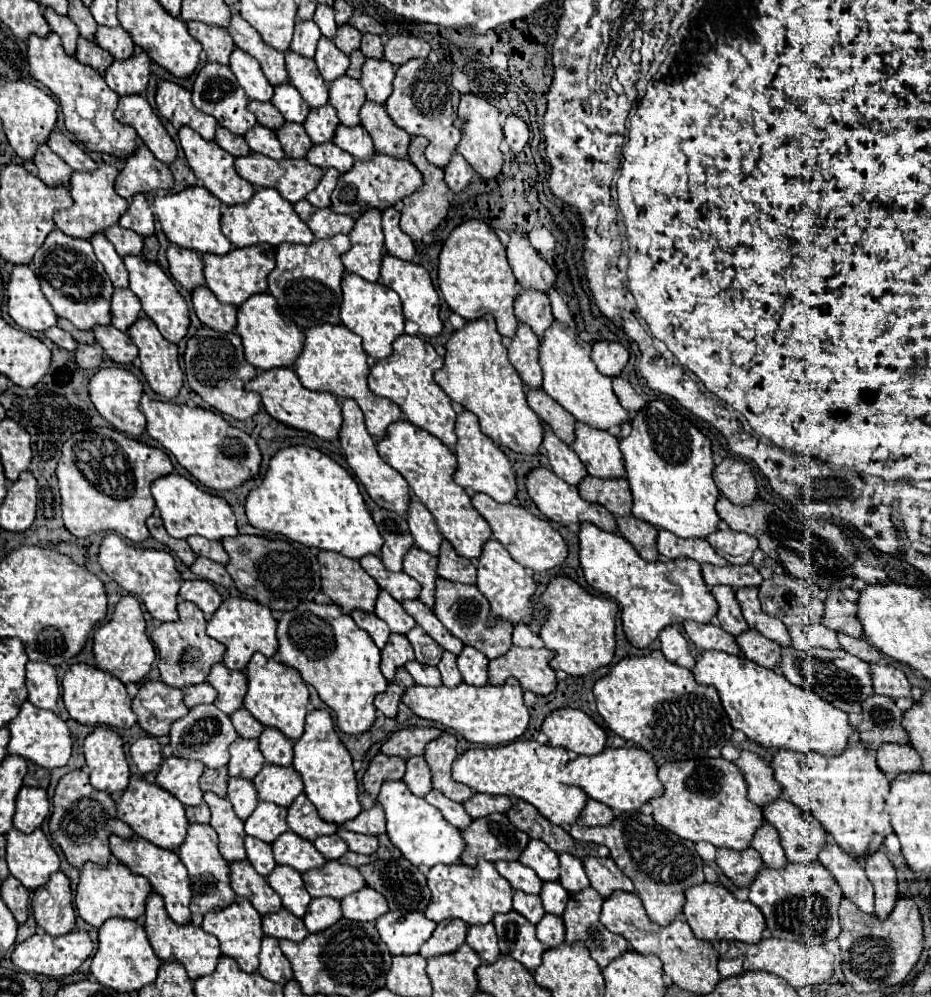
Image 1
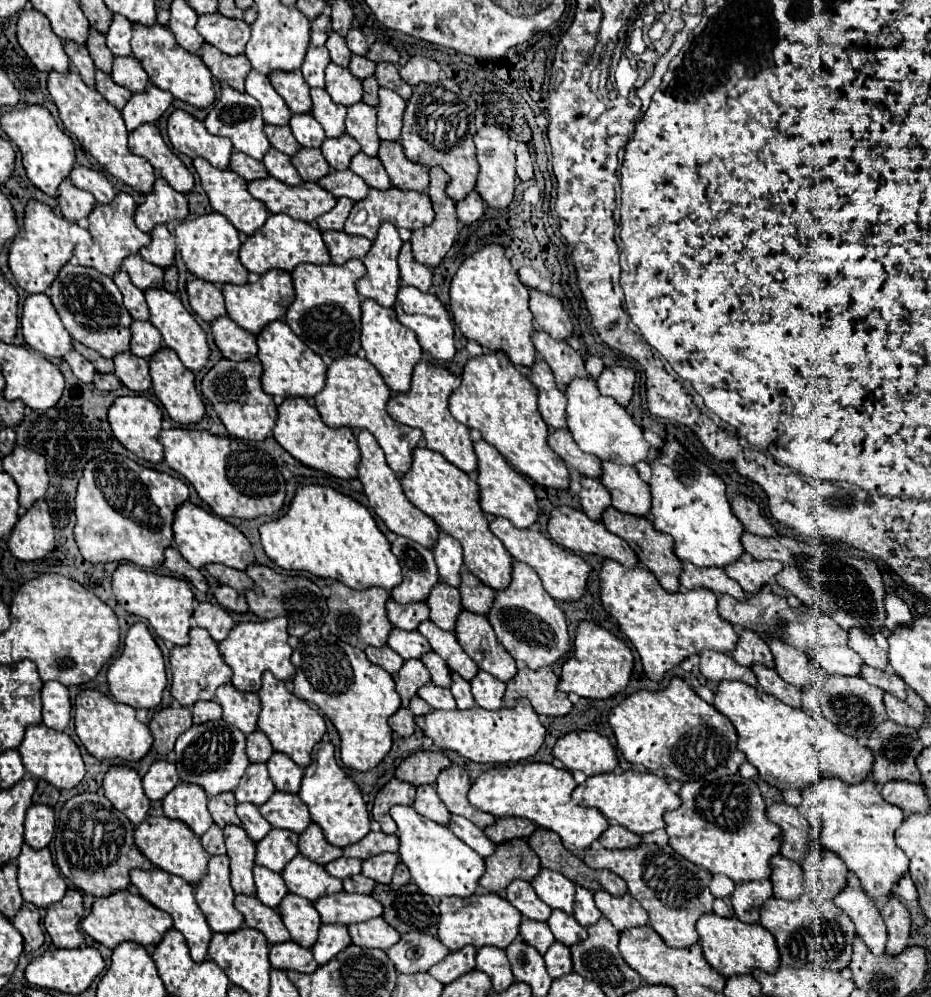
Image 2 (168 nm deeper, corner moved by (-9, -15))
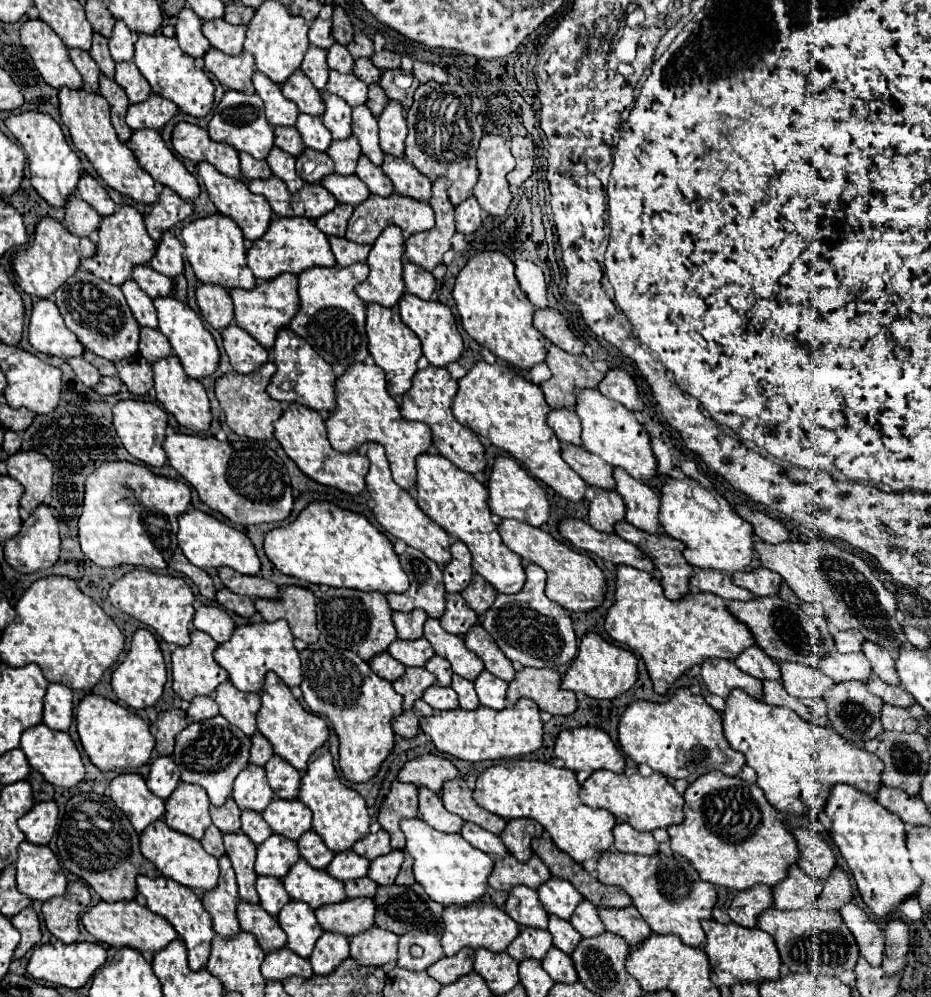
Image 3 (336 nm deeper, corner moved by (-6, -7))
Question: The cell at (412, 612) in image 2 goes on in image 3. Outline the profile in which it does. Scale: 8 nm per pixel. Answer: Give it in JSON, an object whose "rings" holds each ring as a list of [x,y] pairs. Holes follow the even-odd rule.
{"rings":[[[412,610],[412,612],[392,612],[392,620],[398,632],[398,638],[404,640],[416,640],[422,636],[422,626],[428,614],[424,610]]]}

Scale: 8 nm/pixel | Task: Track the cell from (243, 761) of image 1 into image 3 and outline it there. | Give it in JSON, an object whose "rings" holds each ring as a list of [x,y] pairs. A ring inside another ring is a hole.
{"rings":[[[248,764],[238,774],[238,778],[234,782],[232,798],[236,800],[236,804],[242,810],[250,808],[250,810],[262,812],[270,804],[270,800],[274,798],[274,792],[266,780],[266,770],[262,766]]]}

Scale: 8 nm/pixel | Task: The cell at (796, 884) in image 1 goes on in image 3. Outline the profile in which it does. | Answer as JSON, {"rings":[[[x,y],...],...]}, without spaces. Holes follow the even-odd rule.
{"rings":[[[772,906],[758,916],[756,926],[774,938],[782,964],[786,964],[792,972],[824,972],[838,976],[844,970],[852,970],[856,964],[858,944],[836,910],[778,910]]]}

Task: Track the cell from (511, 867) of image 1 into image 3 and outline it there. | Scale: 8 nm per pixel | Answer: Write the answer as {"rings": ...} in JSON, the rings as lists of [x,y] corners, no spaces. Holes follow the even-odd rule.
{"rings":[[[514,886],[508,892],[504,910],[520,926],[536,926],[536,928],[548,926],[548,912],[544,910],[542,902],[538,900],[538,894],[528,886]]]}

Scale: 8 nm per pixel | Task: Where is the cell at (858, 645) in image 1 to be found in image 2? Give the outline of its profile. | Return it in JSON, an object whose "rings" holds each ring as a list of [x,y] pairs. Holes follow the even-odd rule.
{"rings":[[[863,666],[861,676],[863,676],[869,684],[881,688],[883,692],[893,694],[893,696],[899,698],[899,700],[905,700],[905,698],[907,698],[907,686],[905,686],[905,682],[903,682],[897,674],[881,672],[881,670],[875,670],[875,668],[871,668],[871,666]]]}

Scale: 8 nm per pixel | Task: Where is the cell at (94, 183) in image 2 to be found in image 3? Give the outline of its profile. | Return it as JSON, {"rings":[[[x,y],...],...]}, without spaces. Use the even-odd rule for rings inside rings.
{"rings":[[[82,174],[80,176],[76,192],[78,192],[78,196],[82,200],[86,200],[90,206],[94,206],[100,216],[108,216],[108,214],[112,214],[116,210],[116,204],[108,196],[106,188],[90,174]]]}

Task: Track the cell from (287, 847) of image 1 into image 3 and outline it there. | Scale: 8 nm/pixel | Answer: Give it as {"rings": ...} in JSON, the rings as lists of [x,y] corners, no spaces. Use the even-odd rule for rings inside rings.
{"rings":[[[300,858],[288,874],[282,878],[286,892],[294,900],[302,900],[310,904],[312,908],[320,908],[324,904],[342,902],[344,896],[344,884],[330,876],[326,870],[312,868],[304,858]]]}

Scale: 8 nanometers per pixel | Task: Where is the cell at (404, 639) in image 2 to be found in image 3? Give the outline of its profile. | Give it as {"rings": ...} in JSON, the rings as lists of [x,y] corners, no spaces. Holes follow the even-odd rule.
{"rings":[[[398,638],[388,646],[388,652],[404,666],[424,666],[428,658],[434,654],[434,648],[426,638],[418,638],[418,640]]]}

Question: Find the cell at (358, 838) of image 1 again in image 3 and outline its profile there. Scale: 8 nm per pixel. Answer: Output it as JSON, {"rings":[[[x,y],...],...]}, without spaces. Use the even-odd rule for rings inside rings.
{"rings":[[[392,850],[392,852],[388,852],[384,856],[378,856],[376,860],[370,862],[368,876],[376,884],[394,884],[394,878],[396,878],[402,862],[404,862],[404,852],[402,850]]]}

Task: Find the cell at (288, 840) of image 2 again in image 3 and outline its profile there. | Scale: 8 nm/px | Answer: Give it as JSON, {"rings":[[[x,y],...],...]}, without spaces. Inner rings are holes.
{"rings":[[[272,834],[264,844],[256,848],[256,872],[282,878],[298,858],[300,852],[294,840]]]}

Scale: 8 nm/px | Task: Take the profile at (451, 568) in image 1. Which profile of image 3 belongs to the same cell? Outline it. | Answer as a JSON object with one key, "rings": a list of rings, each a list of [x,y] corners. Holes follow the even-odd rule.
{"rings":[[[474,574],[472,582],[468,584],[466,590],[462,590],[462,598],[466,600],[466,604],[478,614],[482,616],[488,606],[492,606],[492,600],[496,598],[496,590],[492,588],[492,584],[488,584],[488,580],[484,580],[480,574]]]}

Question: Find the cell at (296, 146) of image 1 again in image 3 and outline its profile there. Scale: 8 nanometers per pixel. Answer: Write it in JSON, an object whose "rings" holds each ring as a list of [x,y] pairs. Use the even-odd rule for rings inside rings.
{"rings":[[[306,148],[296,158],[296,172],[304,182],[320,182],[324,176],[334,172],[334,164],[326,152],[316,152],[312,148]]]}

